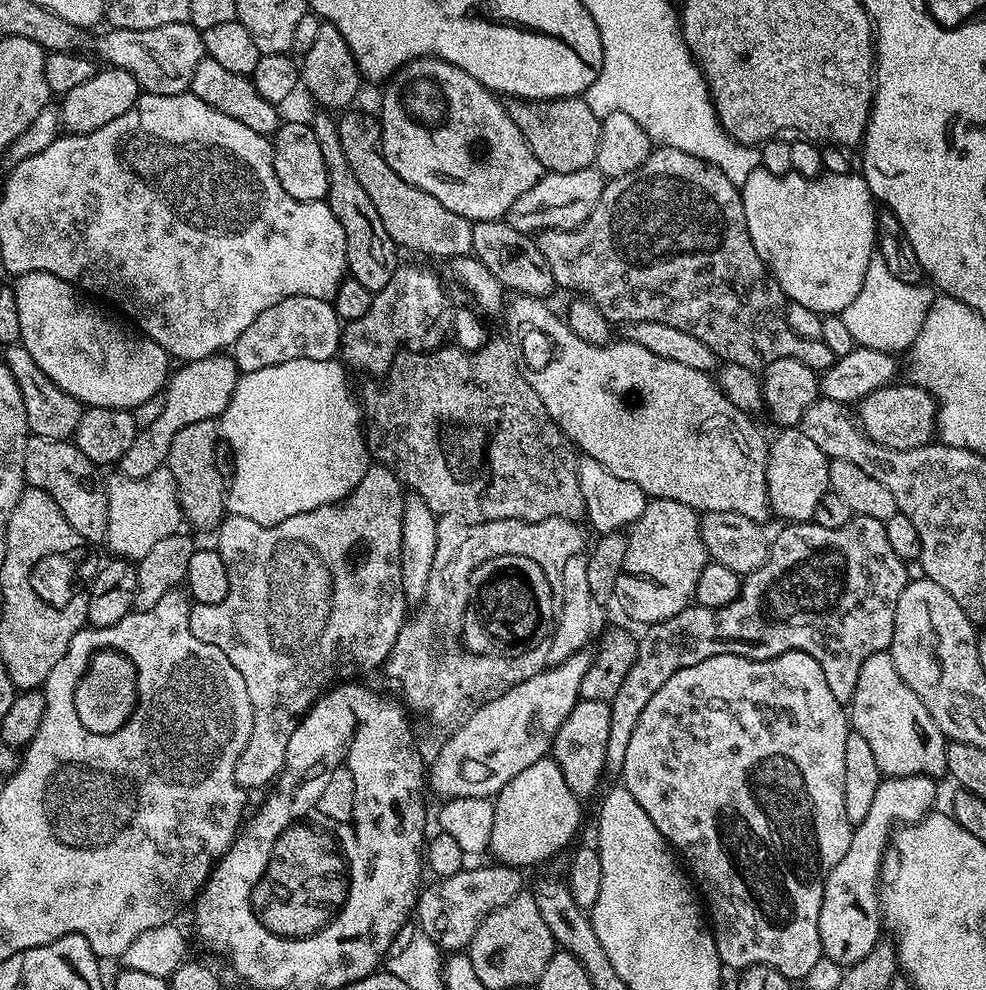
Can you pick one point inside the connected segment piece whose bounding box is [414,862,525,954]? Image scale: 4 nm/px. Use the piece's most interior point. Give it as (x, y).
(450, 911)

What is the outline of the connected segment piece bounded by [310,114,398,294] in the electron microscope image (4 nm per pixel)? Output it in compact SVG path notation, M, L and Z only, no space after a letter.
M328 114L320 115L324 116L311 117L310 123L314 130L314 138L318 138L318 147L322 150L322 158L326 162L328 171L326 203L330 206L330 210L334 210L334 218L338 218L338 222L342 222L342 226L346 230L348 276L362 282L362 286L366 286L366 290L370 290L374 294L378 290L382 290L382 286L386 286L386 282L390 282L390 278L394 278L398 267L398 261L396 261L398 245L392 241L390 234L386 234L386 226L382 226L382 218L378 218L378 210L374 210L374 202L370 202L370 194L366 194L366 190L362 190L358 178L354 178L354 170L350 170L350 162L346 162L346 154L342 154L342 142L338 138L336 120L333 117L328 117L331 116Z

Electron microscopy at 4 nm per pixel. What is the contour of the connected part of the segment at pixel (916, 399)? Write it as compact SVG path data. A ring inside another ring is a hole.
M903 383L887 384L862 398L855 405L854 416L860 431L874 442L894 450L914 450L933 443L936 436L936 399L914 383Z

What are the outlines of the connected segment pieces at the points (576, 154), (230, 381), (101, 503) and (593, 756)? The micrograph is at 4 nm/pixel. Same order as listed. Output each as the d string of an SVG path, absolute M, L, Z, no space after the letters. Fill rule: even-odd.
M567 96L561 100L517 100L507 105L514 126L528 141L530 150L548 172L573 172L595 165L600 141L601 117L590 110L584 99Z
M217 354L190 360L179 365L180 369L169 375L167 385L162 393L164 405L162 414L155 418L150 426L139 429L130 450L122 454L118 465L119 475L130 478L146 478L154 470L165 467L170 454L170 442L174 434L193 422L216 420L230 406L230 398L236 389L238 369L233 357L228 354Z
M29 435L24 459L24 478L27 487L46 490L46 494L50 494L54 502L58 502L58 510L62 510L66 522L70 522L70 526L74 526L74 530L82 534L82 538L89 546L103 545L108 539L108 494L101 481L100 484L96 481L96 472L97 465L92 464L90 458L86 458L86 454L82 454L82 450L78 450L78 446L72 440L51 440Z
M580 700L570 710L570 714L552 739L551 759L562 770L562 778L566 778L566 786L576 796L587 798L596 792L600 779L606 773L606 742L610 742L610 710L611 703L606 700Z

